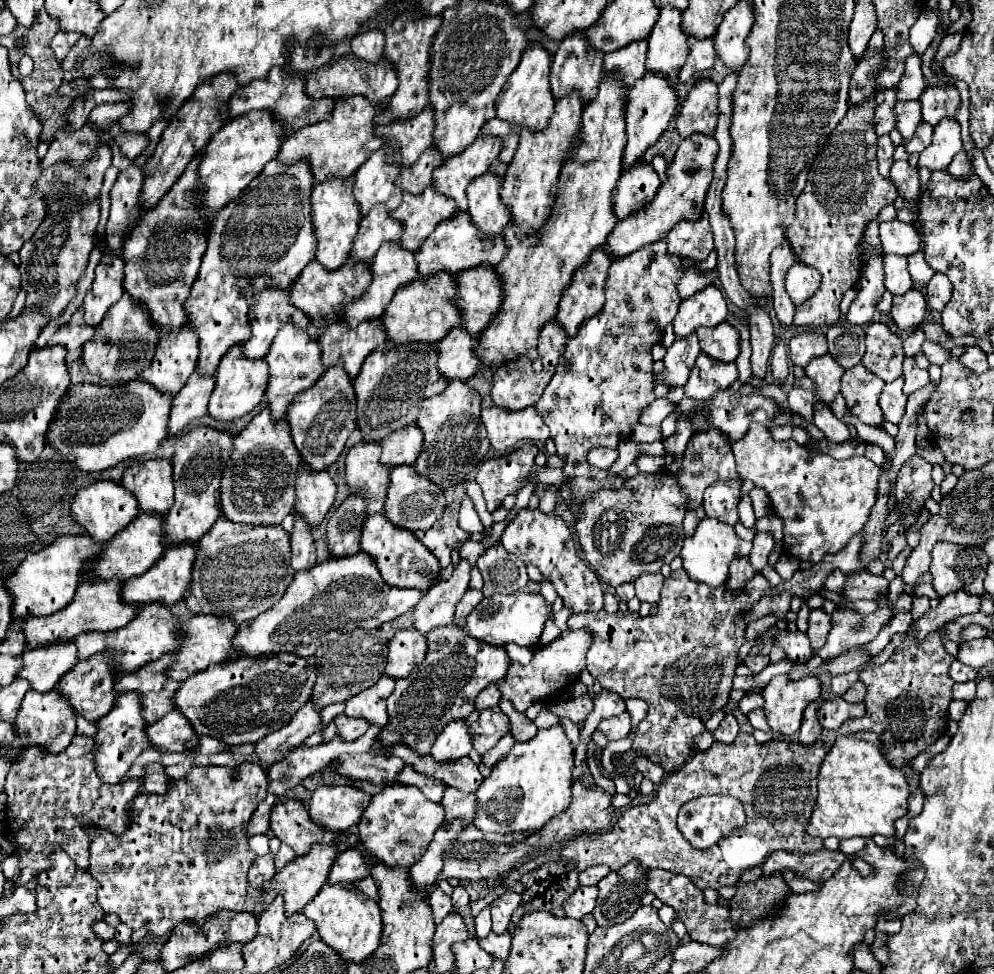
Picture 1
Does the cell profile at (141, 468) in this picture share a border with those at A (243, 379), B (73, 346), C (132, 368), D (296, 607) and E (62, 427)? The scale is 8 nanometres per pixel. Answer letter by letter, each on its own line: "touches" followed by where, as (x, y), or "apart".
A: apart
B: apart
C: apart
D: apart
E: touches (142, 458)

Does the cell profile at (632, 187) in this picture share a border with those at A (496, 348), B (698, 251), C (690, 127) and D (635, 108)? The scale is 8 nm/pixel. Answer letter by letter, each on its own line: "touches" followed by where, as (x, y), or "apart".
A: touches (612, 195)
B: apart
C: apart
D: touches (632, 165)

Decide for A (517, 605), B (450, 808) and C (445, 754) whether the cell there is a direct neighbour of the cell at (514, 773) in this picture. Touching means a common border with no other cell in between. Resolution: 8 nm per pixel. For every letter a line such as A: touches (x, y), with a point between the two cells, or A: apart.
A: apart
B: touches (475, 808)
C: apart

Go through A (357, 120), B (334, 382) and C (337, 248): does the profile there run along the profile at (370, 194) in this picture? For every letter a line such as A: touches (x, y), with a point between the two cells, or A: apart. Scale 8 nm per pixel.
A: touches (361, 165)
B: apart
C: touches (354, 197)

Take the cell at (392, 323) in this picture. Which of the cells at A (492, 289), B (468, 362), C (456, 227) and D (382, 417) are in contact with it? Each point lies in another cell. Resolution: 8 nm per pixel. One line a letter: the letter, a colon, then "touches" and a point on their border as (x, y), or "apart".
A: touches (454, 303)
B: touches (447, 332)
C: touches (437, 274)
D: touches (411, 342)

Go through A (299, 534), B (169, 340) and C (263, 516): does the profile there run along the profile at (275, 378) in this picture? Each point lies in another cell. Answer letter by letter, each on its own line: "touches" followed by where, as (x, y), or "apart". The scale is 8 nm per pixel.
A: apart
B: apart
C: touches (271, 418)

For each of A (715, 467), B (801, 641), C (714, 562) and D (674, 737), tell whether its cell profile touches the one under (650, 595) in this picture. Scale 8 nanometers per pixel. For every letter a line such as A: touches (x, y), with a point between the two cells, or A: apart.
A: apart
B: apart
C: apart
D: touches (660, 590)

